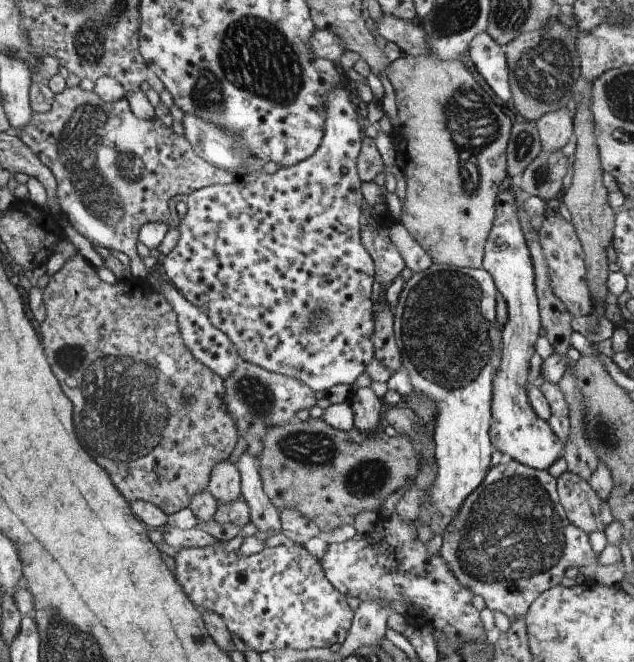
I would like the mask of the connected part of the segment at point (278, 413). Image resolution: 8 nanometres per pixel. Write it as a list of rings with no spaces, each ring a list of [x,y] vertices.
[[[238,358],[231,375],[225,378],[227,394],[224,396],[228,412],[236,420],[242,441],[248,442],[245,452],[256,460],[263,450],[263,440],[270,427],[285,425],[292,421],[298,410],[310,410],[316,405],[315,392],[302,381],[262,368],[260,365]]]

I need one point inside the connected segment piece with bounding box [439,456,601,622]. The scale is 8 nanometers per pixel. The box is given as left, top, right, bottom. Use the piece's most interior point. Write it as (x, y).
(512, 540)

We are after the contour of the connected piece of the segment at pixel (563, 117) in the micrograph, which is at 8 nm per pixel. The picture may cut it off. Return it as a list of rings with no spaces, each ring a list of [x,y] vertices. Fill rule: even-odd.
[[[567,107],[559,108],[558,111],[549,112],[535,122],[542,149],[551,151],[566,146],[573,132],[574,116]]]

